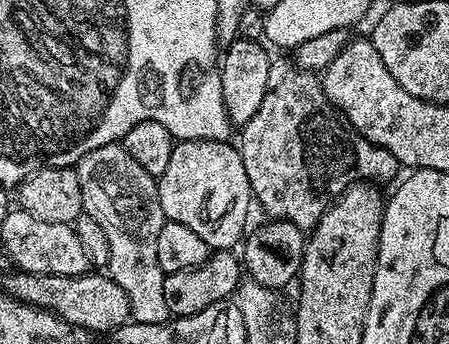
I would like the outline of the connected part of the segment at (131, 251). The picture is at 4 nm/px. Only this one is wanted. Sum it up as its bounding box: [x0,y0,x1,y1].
[76,143,170,324]

